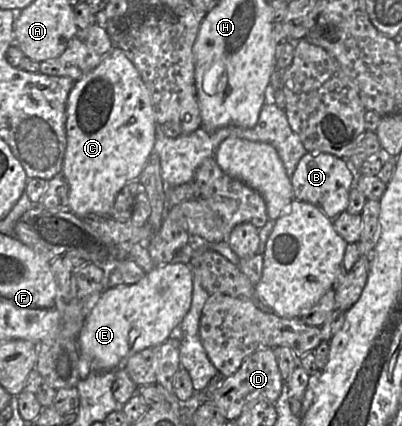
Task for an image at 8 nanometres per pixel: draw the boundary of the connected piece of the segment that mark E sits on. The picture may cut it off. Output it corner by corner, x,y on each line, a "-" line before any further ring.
188,264
155,266
135,284
105,288
87,312
78,337
81,355
88,359
90,372
124,368
125,360
145,348
165,342
191,307
193,274

